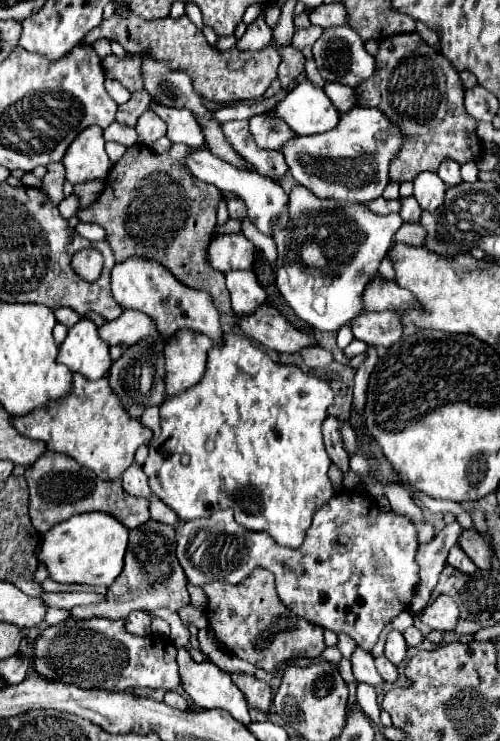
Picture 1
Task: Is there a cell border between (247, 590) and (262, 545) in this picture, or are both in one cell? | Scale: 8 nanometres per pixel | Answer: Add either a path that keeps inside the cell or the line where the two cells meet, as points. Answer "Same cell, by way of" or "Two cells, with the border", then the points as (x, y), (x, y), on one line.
Two cells, with the border (202, 586), (213, 582), (238, 584), (254, 569), (267, 569), (271, 571), (271, 574), (274, 574), (275, 590), (278, 597), (296, 615)

